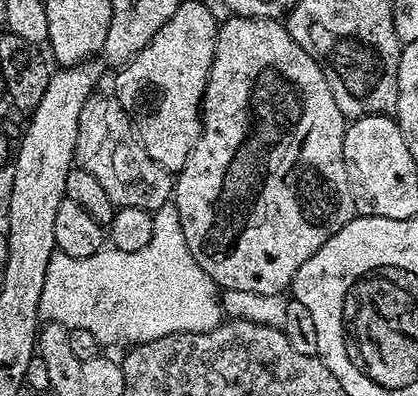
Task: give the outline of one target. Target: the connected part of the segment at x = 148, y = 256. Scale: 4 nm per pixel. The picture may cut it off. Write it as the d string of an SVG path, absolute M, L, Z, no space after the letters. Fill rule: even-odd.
M167 204L153 211L153 215L152 240L148 240L148 244L144 248L140 248L140 252L120 252L113 248L104 248L92 256L84 256L83 258L73 258L67 254L54 253L52 260L48 260L48 268L44 276L44 292L40 292L39 315L46 322L55 322L65 326L69 331L76 328L85 328L88 332L92 332L92 336L96 336L96 340L103 347L122 346L121 348L126 348L131 344L151 342L157 338L162 338L165 334L203 334L206 330L214 330L217 326L221 326L224 321L224 315L220 287L211 280L208 272L204 272L204 268L200 268L200 264L196 264L192 252L188 252L188 240L184 240L184 228L180 228L178 210L173 204Z

